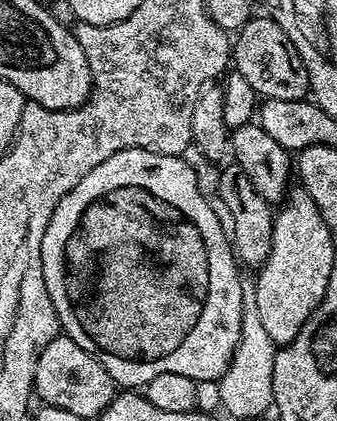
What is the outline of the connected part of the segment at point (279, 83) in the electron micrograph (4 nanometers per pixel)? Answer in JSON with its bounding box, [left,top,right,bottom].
[232,16,310,100]

